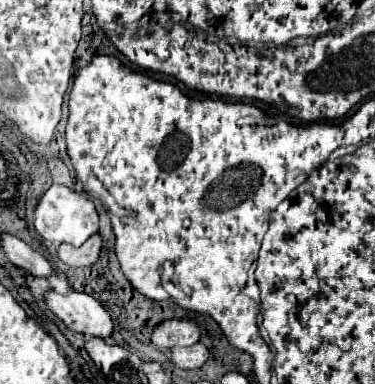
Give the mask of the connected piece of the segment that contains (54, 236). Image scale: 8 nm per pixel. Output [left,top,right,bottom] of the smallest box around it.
[35,185,99,247]

